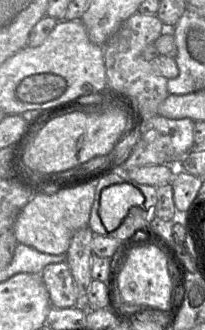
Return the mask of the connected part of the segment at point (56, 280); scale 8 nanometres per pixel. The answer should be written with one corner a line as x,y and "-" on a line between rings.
66,261
48,264
42,270
41,278
52,307
63,309
79,305
78,289

